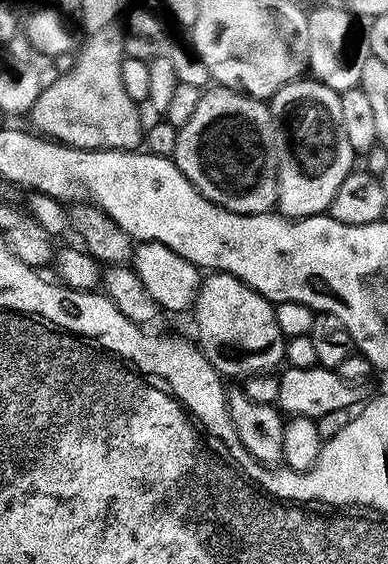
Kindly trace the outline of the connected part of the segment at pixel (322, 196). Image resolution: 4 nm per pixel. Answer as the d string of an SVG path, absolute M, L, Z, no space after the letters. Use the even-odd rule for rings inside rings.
M315 79L285 83L267 102L270 111L270 148L276 171L276 203L289 219L318 217L332 207L342 179L354 171L358 161L342 127L340 93Z

